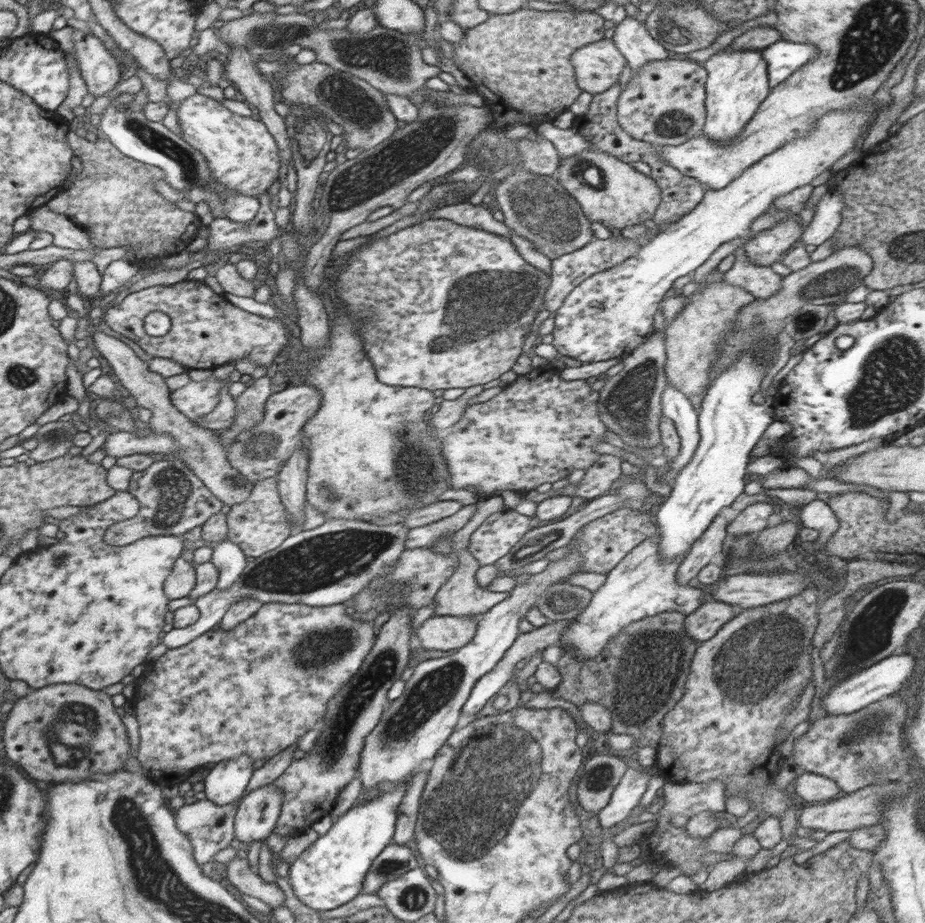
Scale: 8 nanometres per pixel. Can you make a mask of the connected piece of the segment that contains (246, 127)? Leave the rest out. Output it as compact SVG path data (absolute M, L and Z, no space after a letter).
M197 93L178 105L178 124L183 139L205 156L212 177L226 189L258 198L279 178L279 150L274 137L261 121L238 116L219 101Z

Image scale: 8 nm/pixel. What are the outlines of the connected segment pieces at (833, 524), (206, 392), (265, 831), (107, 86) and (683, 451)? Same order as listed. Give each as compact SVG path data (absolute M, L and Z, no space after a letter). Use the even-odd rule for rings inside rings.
M814 499L806 505L799 507L798 520L802 527L817 530L820 534L816 542L817 549L826 546L828 541L832 540L832 536L836 534L836 530L840 528L840 521L830 508L830 505L820 499Z
M211 376L200 382L191 380L181 389L172 391L169 397L173 406L192 421L216 408L220 400L220 388L222 384L212 380Z
M274 782L250 791L237 806L235 838L250 843L270 836L280 816L284 795L283 788Z
M74 29L72 42L76 47L75 58L80 62L81 76L89 93L96 98L116 89L121 82L121 64L105 48L102 40L93 33Z
M667 381L661 394L661 410L664 416L671 418L681 438L679 453L670 461L664 471L658 474L661 485L673 485L678 473L693 459L699 440L699 418L696 413L697 402L682 394Z

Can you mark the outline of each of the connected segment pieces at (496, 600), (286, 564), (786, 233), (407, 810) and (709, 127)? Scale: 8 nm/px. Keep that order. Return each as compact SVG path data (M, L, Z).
M500 494L489 496L484 501L478 501L476 503L474 516L462 529L455 533L452 544L458 565L454 573L451 574L451 577L448 578L448 581L440 587L440 590L438 590L438 593L434 596L432 602L432 604L436 606L434 616L467 616L472 614L480 616L480 614L490 610L490 608L496 606L496 604L500 604L500 602L503 602L510 596L510 592L492 592L479 586L474 575L480 565L472 554L468 552L472 532L474 532L478 526L481 526L482 522L484 522L489 515L506 509L507 507Z
M330 519L314 530L302 530L286 538L281 546L246 564L238 581L224 591L212 590L199 598L199 618L192 626L173 628L163 638L168 649L180 648L208 633L224 614L244 598L262 604L280 602L305 606L331 606L356 598L374 578L389 574L406 551L408 528L402 523L376 526L364 521Z
M786 219L776 227L752 234L745 244L748 258L758 266L767 266L781 260L784 253L795 248L805 228L801 221Z
M419 772L409 780L398 809L392 842L399 845L413 844L416 821L419 820L420 799L426 783L427 772Z
M730 45L724 50L720 50L714 54L703 65L707 71L705 108L706 121L703 127L703 132L709 139L722 143L731 141L742 129L748 126L748 122L754 118L756 110L760 108L760 104L766 100L766 97L771 92L771 87L768 78L768 66L764 58L762 58L759 50L732 50Z

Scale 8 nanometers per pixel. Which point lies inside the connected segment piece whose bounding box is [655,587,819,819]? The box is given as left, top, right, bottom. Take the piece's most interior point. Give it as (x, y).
(725, 726)

